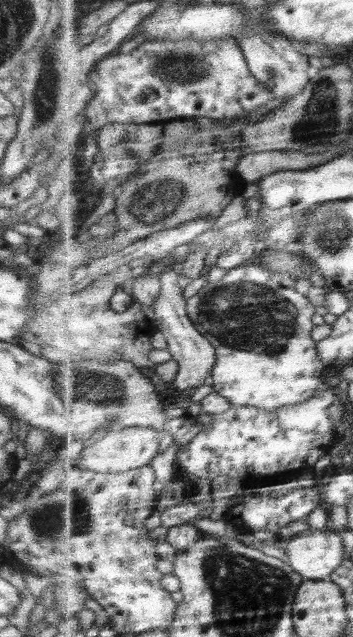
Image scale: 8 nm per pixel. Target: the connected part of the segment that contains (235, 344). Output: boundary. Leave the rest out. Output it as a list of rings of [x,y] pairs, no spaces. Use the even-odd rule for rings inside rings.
[[[253,261],[248,262],[240,267],[233,268],[227,272],[223,279],[215,282],[208,282],[202,290],[196,295],[193,295],[188,300],[188,313],[191,320],[195,323],[195,326],[199,328],[199,332],[207,338],[213,347],[217,350],[217,364],[212,371],[212,378],[214,381],[214,390],[219,392],[222,396],[225,396],[231,400],[233,405],[241,406],[255,406],[262,410],[280,410],[281,408],[288,408],[295,404],[304,404],[305,401],[312,399],[313,396],[323,392],[323,389],[327,386],[327,378],[325,376],[325,368],[323,368],[323,362],[321,362],[320,356],[320,343],[313,339],[313,331],[316,330],[316,325],[313,323],[313,316],[317,314],[317,308],[315,304],[309,301],[309,298],[301,292],[297,292],[297,277],[293,277],[289,272],[277,272],[273,271],[269,265],[257,264]]]

